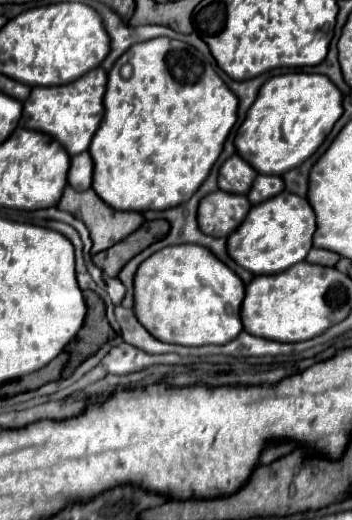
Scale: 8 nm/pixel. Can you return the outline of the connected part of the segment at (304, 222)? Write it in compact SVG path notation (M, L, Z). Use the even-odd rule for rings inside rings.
M283 191L249 209L243 225L239 225L239 229L227 237L227 253L237 265L253 275L271 275L285 271L295 263L301 263L313 247L313 233L315 213L307 199Z

